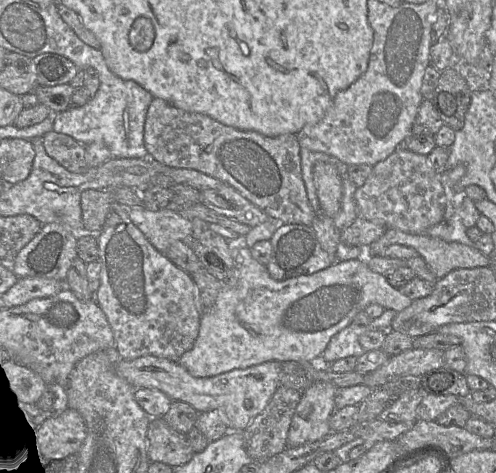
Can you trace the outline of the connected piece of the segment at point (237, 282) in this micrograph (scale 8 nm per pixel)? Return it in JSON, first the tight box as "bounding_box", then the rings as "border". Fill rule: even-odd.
{"bounding_box":[178,243,413,377],"border":[[[231,243],[234,259],[233,276],[223,282],[214,305],[205,309],[194,346],[178,362],[194,377],[212,377],[234,369],[245,369],[267,361],[316,362],[331,338],[350,325],[355,316],[370,304],[379,304],[397,312],[409,307],[413,300],[389,284],[383,274],[372,271],[364,258],[336,261],[330,267],[310,275],[285,280],[273,279],[266,265],[255,260],[243,243]]]}

